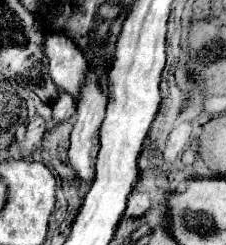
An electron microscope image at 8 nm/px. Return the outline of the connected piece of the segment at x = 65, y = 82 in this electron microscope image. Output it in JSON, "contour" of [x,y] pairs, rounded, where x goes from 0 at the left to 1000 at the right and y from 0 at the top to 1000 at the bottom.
{"contour":[[[279,135],[199,143],[190,216],[217,241],[217,306],[243,347],[332,404],[350,404],[350,371],[376,331],[376,233],[358,200]]]}

